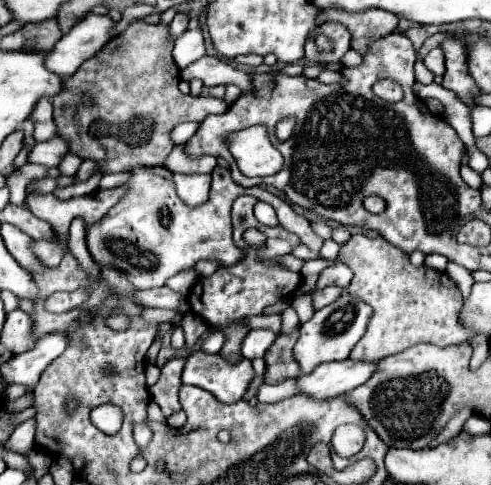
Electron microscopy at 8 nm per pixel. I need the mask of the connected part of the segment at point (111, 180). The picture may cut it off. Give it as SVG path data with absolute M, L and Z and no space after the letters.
M116 173L116 175L104 175L102 177L102 181L100 181L100 191L104 191L104 189L110 189L110 187L118 187L118 185L122 185L124 181L128 179L128 173Z

